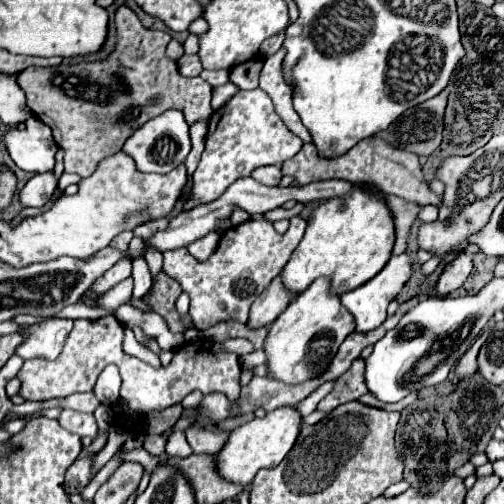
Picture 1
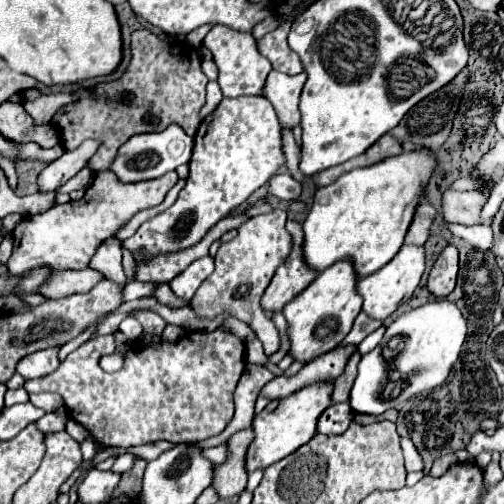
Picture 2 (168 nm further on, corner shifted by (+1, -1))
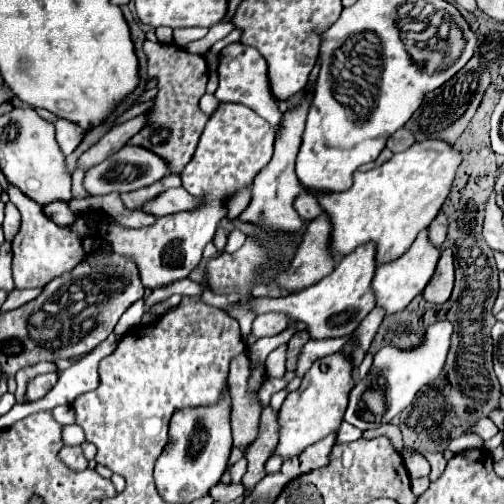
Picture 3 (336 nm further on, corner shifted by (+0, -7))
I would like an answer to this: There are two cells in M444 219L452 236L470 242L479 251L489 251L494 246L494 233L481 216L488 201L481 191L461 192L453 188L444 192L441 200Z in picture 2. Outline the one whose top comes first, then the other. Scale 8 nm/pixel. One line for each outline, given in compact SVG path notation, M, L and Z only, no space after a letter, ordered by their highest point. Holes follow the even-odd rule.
M451 188L444 192L441 201L447 224L476 226L486 223L481 212L488 199L481 191L461 192Z
M489 223L476 226L447 224L447 228L452 236L470 242L479 251L489 251L494 246L494 233Z

